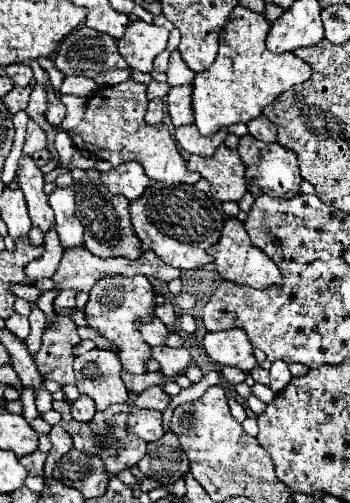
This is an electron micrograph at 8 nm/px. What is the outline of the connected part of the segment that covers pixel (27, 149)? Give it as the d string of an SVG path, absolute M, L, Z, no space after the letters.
M28 121L28 133L26 133L26 143L24 143L24 153L32 155L36 151L42 151L48 147L48 139L46 133L42 131L42 127L34 121Z

